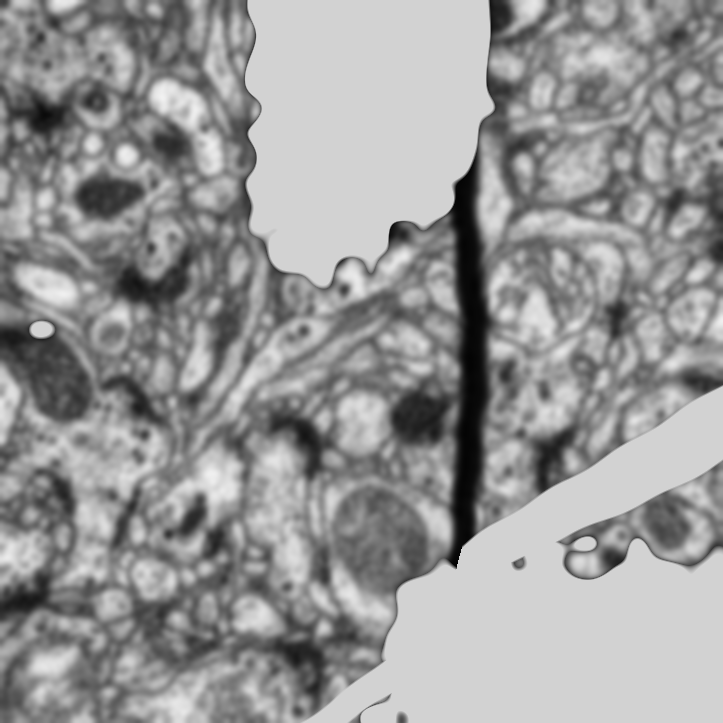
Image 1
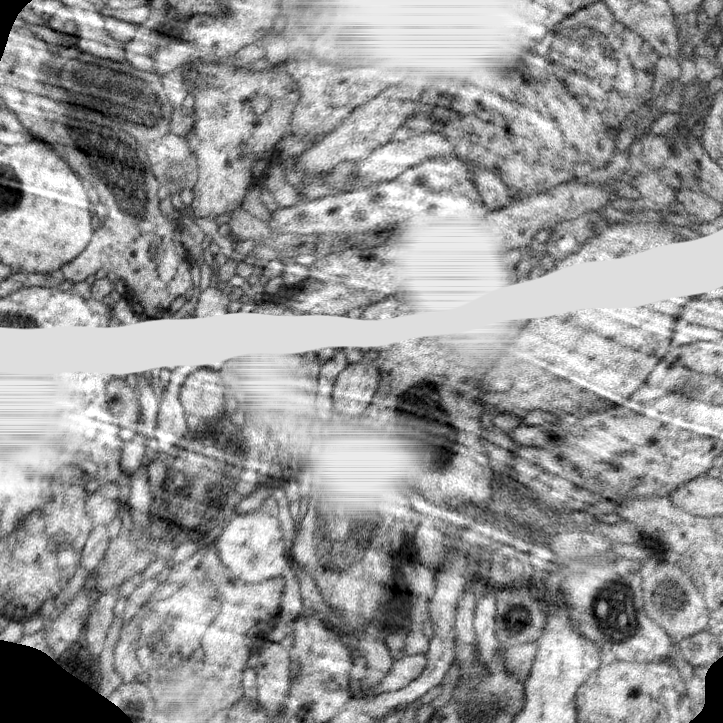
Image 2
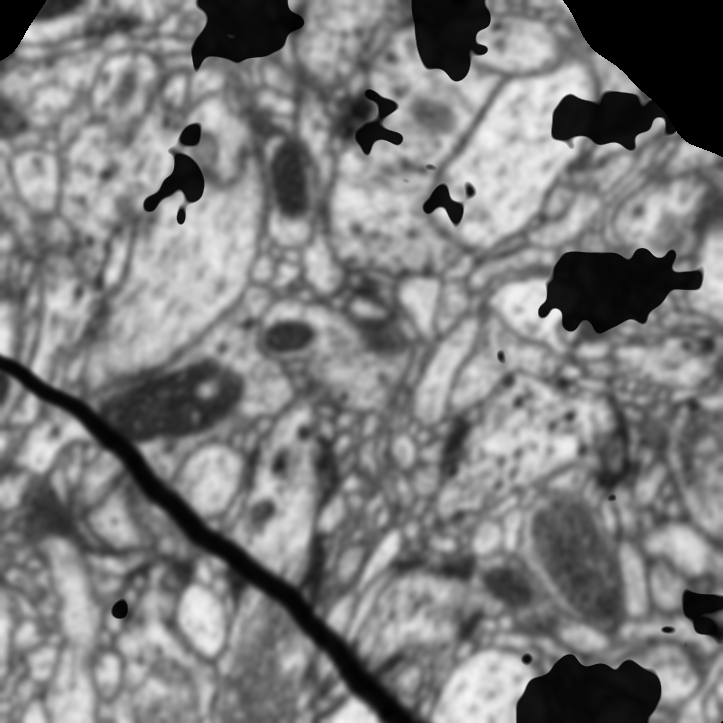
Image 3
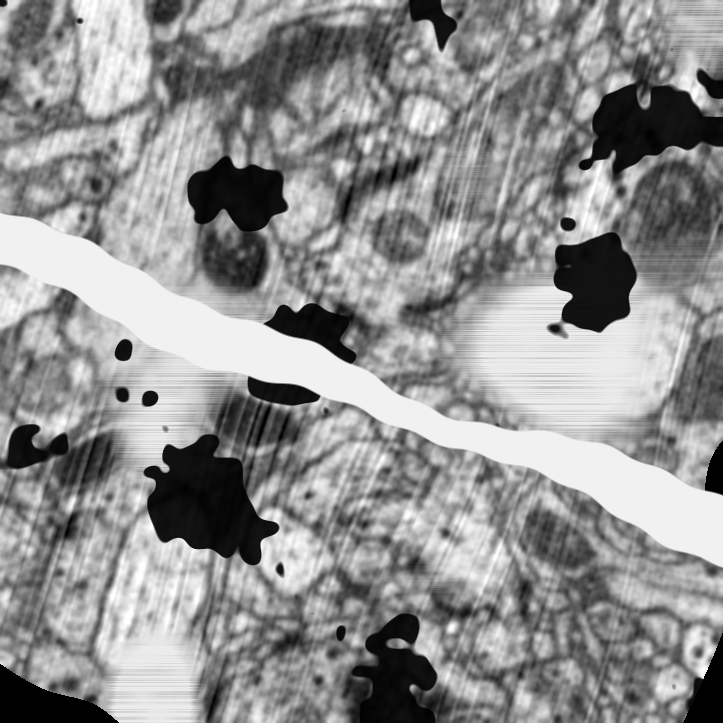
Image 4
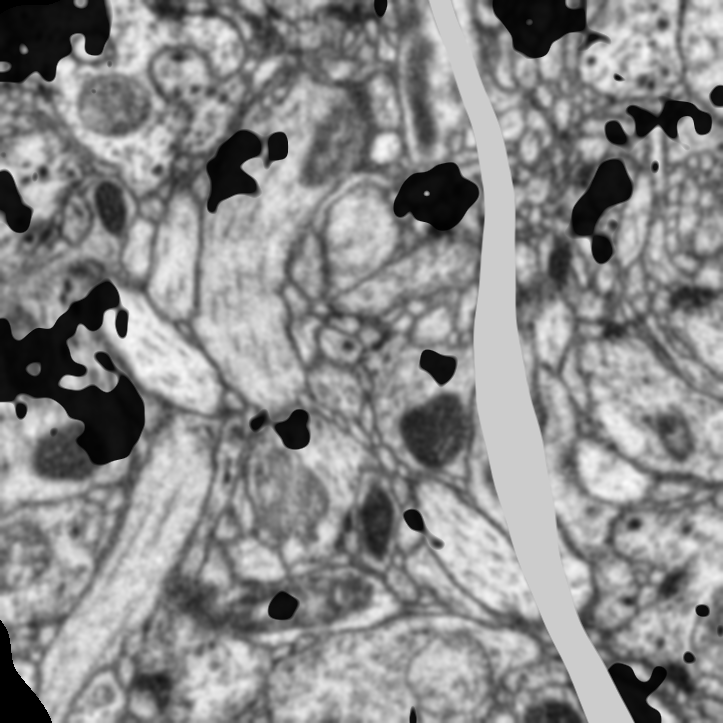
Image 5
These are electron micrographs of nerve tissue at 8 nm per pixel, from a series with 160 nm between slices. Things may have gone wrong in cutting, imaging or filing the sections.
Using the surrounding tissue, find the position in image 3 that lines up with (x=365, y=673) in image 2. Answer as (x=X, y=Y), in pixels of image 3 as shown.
(x=37, y=542)

